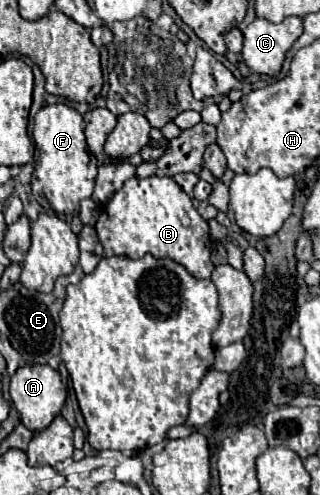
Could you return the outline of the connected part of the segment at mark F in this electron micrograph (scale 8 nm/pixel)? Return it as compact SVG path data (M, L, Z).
M65 103L45 105L35 115L33 141L39 153L39 159L31 177L33 197L43 209L51 207L55 213L79 211L79 201L91 197L95 177L97 177L97 159L87 147L83 117L79 115L77 109Z

